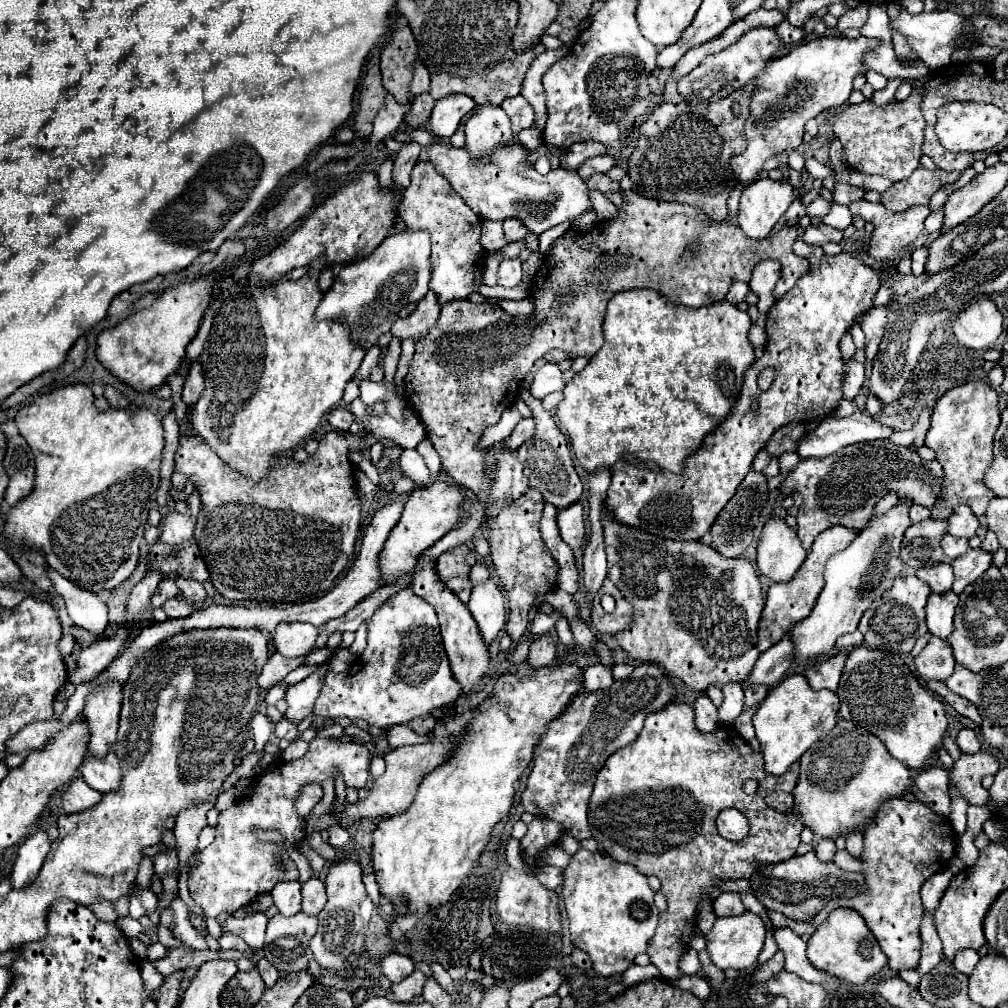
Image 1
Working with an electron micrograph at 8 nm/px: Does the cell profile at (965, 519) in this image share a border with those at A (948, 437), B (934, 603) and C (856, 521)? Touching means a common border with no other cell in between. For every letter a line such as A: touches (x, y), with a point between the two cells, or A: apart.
A: touches (964, 504)
B: apart
C: apart

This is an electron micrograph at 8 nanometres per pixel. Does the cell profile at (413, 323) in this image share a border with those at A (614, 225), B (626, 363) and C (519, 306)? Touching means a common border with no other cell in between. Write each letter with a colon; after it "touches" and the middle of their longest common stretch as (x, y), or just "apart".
A: touches (431, 326)
B: apart
C: apart

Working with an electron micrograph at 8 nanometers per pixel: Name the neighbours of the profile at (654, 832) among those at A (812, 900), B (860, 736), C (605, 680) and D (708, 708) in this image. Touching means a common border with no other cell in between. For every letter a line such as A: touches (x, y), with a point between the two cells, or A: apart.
A: touches (769, 864)
B: touches (793, 819)
C: apart
D: touches (697, 727)

